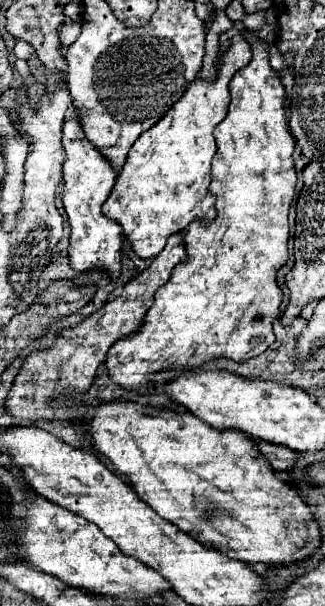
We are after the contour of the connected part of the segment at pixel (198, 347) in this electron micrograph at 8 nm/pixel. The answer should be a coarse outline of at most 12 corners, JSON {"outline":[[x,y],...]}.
{"outline":[[269,42],[213,130],[217,218],[137,334],[123,390],[273,342],[289,262],[295,138]]}

